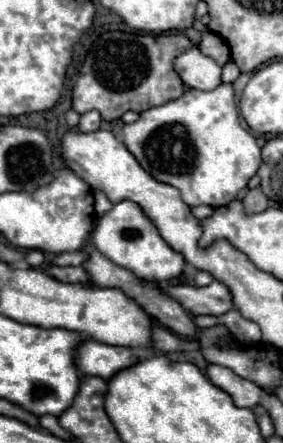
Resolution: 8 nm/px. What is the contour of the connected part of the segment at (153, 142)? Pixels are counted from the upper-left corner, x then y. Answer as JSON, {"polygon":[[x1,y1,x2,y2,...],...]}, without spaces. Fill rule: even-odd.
{"polygon":[[220,85,214,91,186,89,176,101,152,107,140,113,140,119,124,125,124,145,138,159,138,163,158,181,176,187,182,195,182,201,190,207,210,205,222,207,228,205,240,189,256,175,260,165,260,147,256,145,254,135,250,135,238,121,238,109,234,103,232,85]]}

